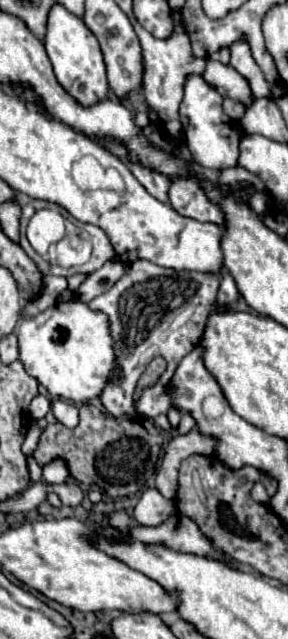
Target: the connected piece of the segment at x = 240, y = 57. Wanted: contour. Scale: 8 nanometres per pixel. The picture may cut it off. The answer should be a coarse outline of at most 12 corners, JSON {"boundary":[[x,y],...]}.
{"boundary":[[245,40],[231,44],[231,66],[255,98],[271,98],[269,84]]}

